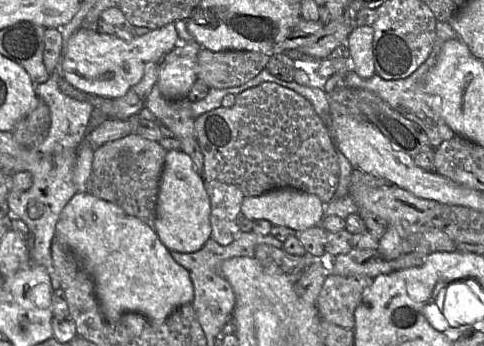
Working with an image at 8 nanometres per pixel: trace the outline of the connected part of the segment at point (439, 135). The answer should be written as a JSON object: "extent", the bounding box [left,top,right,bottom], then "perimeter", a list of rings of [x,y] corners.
{"extent":[324,21,458,149],"perimeter":[[[437,21],[435,42],[432,51],[427,60],[409,77],[400,80],[386,80],[379,75],[364,79],[359,77],[354,71],[345,75],[332,75],[324,85],[324,90],[329,93],[336,87],[351,87],[357,89],[367,89],[377,94],[381,99],[387,102],[392,108],[400,112],[408,120],[416,123],[427,134],[431,146],[437,149],[443,142],[452,139],[456,133],[444,122],[440,115],[432,110],[428,104],[428,95],[425,92],[424,85],[428,73],[436,64],[443,45],[451,40],[458,38],[457,32],[452,29],[448,22]]]}

